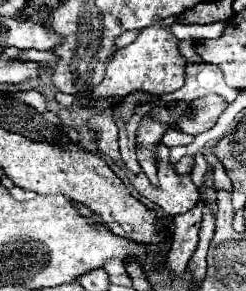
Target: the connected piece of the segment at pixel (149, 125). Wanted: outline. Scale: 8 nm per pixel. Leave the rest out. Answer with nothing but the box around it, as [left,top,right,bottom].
[137,116,167,184]

